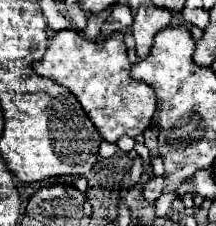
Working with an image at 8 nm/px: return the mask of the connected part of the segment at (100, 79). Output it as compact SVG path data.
M60 30L50 40L44 58L34 62L32 68L38 76L68 88L106 142L116 142L120 136L136 138L152 126L152 116L156 112L154 90L148 84L130 78L124 34L112 34L102 42L92 42L80 32Z

